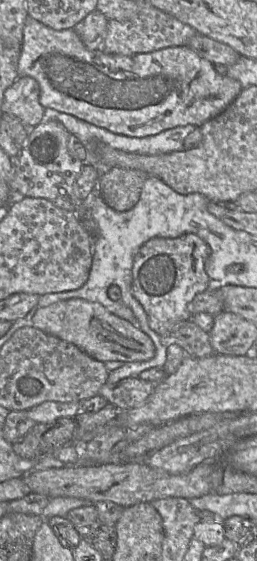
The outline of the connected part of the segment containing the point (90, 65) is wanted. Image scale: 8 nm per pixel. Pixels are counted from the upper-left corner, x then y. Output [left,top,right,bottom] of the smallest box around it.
[18,16,240,138]

